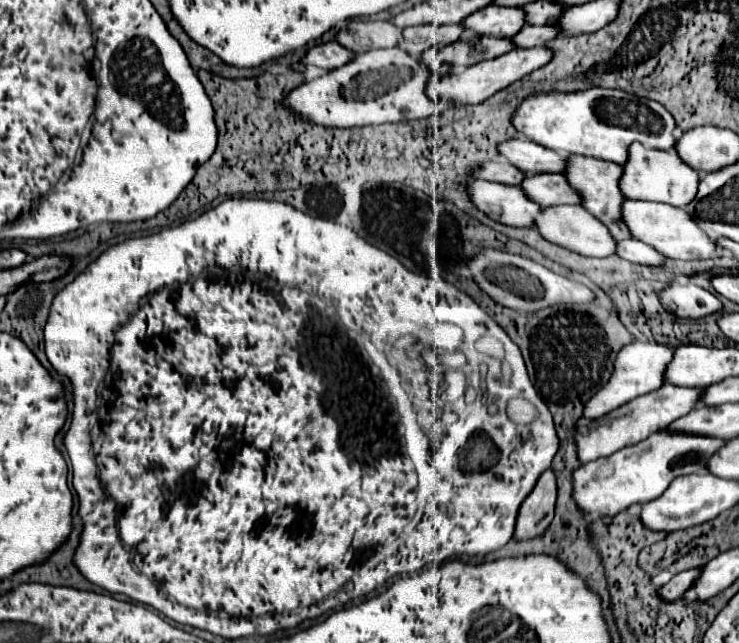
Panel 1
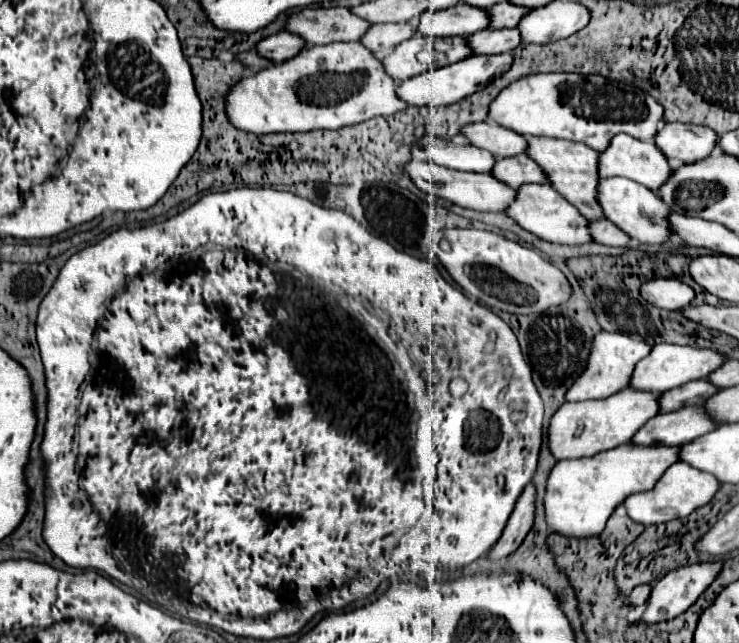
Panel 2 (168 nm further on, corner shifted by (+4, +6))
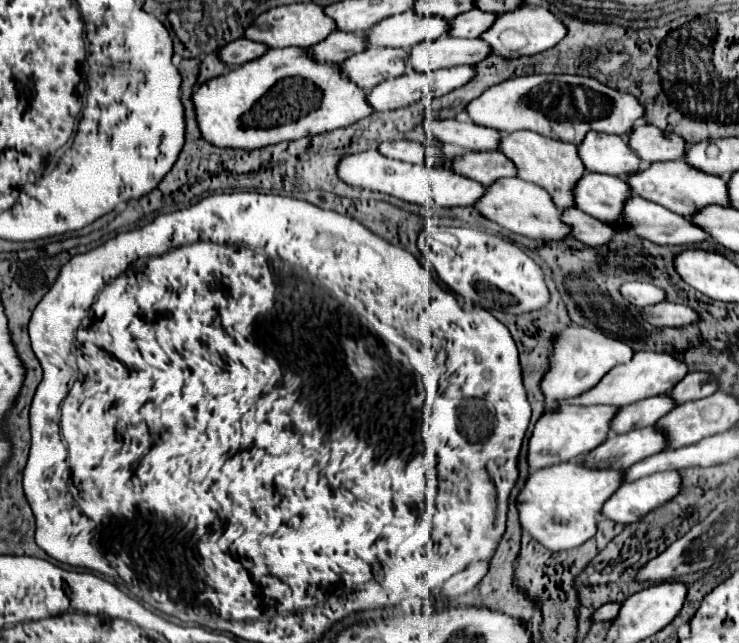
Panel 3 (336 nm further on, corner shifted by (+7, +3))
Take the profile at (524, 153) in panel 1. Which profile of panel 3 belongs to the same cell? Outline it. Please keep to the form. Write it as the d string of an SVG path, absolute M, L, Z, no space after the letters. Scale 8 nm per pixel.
M426 118L424 122L426 132L440 140L442 144L458 144L470 152L484 152L484 150L500 150L500 132L486 126L476 126L470 120L434 120Z

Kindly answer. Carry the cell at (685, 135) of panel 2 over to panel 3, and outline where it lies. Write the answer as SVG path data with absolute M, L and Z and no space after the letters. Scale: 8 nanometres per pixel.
M650 124L634 126L628 144L648 164L680 160L684 158L684 152L688 148L688 144L680 136L660 132L660 128L650 126Z

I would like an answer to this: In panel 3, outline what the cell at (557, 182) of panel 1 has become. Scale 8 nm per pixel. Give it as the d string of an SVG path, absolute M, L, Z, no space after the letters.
M466 152L456 156L450 164L450 170L478 180L482 186L488 186L500 178L516 176L516 166L504 154L496 152Z

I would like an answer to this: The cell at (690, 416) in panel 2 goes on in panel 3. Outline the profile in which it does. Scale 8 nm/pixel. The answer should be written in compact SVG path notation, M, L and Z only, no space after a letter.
M658 426L636 428L626 434L610 436L600 448L594 448L588 458L588 468L630 468L632 464L664 452L668 448L668 436Z

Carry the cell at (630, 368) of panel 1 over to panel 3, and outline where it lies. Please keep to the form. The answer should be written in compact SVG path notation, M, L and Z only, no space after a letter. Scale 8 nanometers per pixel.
M572 324L556 340L554 356L550 360L550 370L542 380L544 396L548 402L582 396L584 392L588 392L588 388L594 388L602 380L602 376L608 374L614 366L626 364L628 360L632 360L632 356L634 356L634 348L630 348L626 342L610 338L600 330L590 330L590 328Z

